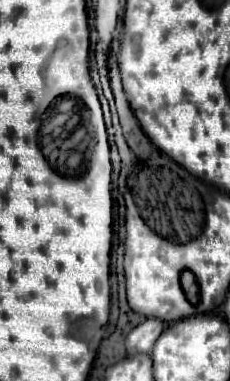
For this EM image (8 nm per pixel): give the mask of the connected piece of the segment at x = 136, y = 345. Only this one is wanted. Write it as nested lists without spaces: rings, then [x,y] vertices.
[[[147,318],[145,322],[141,322],[139,326],[135,326],[127,340],[125,340],[125,346],[127,346],[127,354],[133,356],[133,354],[149,354],[153,350],[153,344],[155,340],[161,336],[163,332],[163,322],[157,320],[157,318]]]

